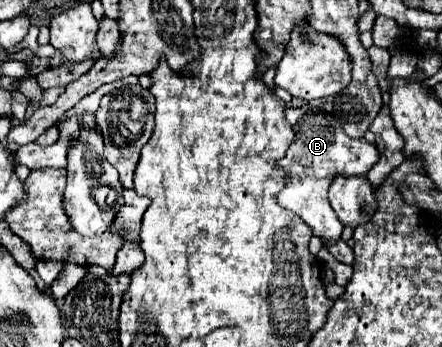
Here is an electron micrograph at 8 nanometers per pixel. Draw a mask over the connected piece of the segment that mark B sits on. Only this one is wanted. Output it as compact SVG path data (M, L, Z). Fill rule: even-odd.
M289 107L285 117L295 131L295 141L287 149L287 155L277 161L277 167L289 175L285 189L279 193L279 205L299 215L311 227L315 237L335 243L343 233L343 223L337 219L327 199L329 183L337 175L367 175L367 171L379 161L379 149L363 137L347 137L343 127L331 115L325 115L319 109Z

